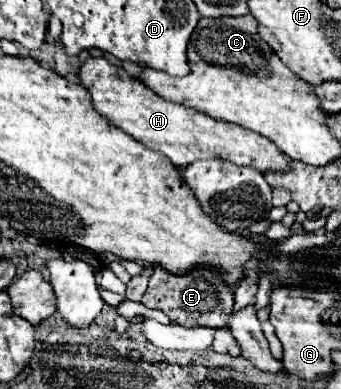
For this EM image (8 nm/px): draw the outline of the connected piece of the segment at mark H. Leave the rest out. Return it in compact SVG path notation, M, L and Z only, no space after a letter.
M88 57L88 61L78 69L78 79L88 89L94 109L100 115L106 115L108 121L144 143L148 149L164 153L180 169L198 159L212 157L228 159L236 165L250 165L262 173L266 169L284 169L288 165L288 157L266 137L250 129L242 129L240 125L214 121L214 117L196 113L196 109L170 103L150 91L142 81L130 77L122 67L110 65L106 59Z

